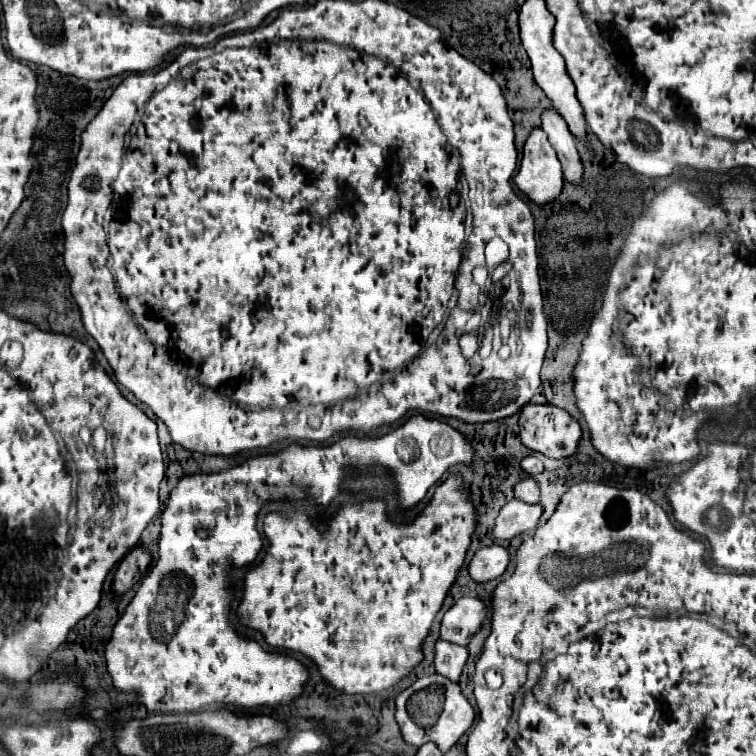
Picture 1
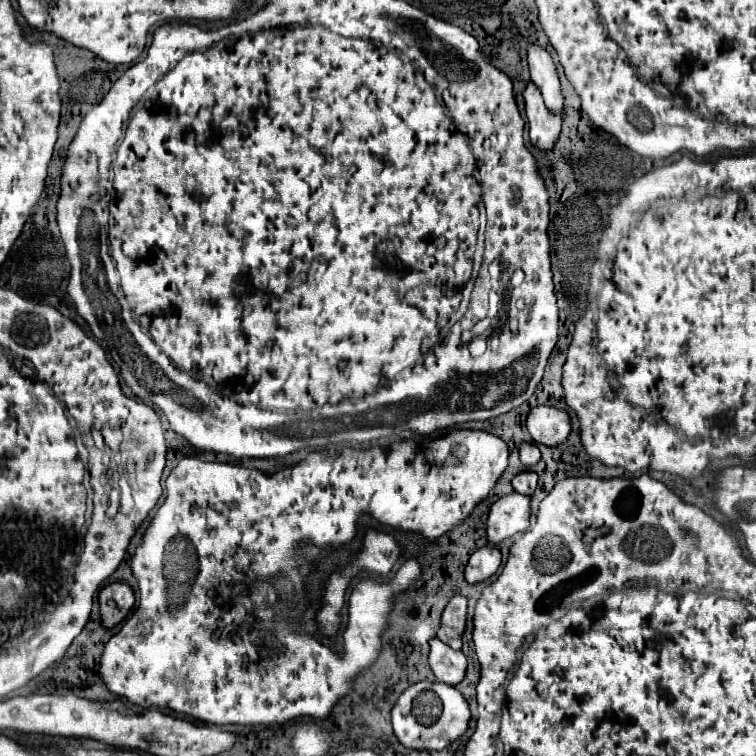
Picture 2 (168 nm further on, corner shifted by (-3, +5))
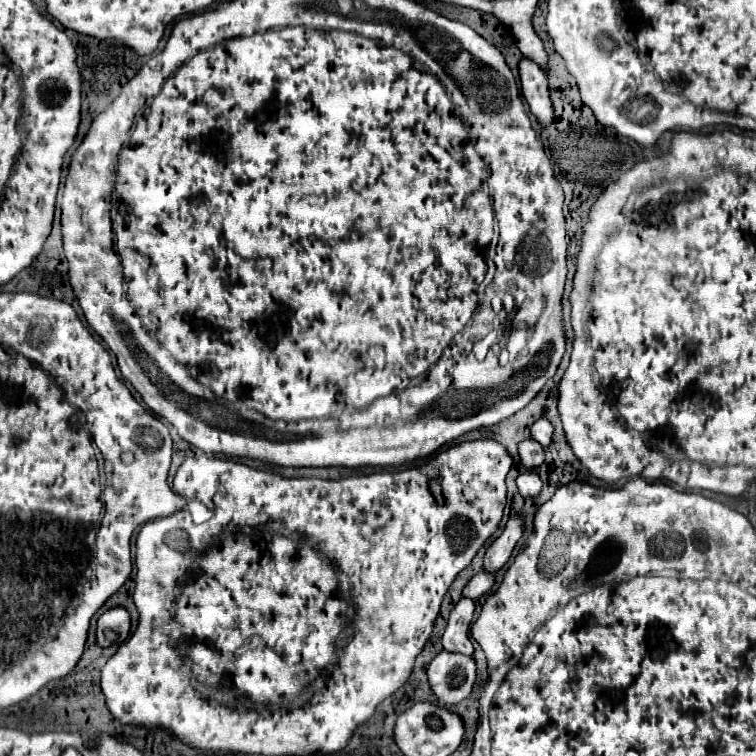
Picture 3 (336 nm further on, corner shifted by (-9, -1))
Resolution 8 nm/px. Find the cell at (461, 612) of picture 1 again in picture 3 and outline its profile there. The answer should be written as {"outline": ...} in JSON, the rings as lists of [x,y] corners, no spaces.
{"outline":[[[465,597],[453,607],[447,621],[447,629],[441,637],[445,649],[463,655],[473,655],[473,645],[469,639],[469,625],[473,621],[473,611],[475,611],[475,601]]]}

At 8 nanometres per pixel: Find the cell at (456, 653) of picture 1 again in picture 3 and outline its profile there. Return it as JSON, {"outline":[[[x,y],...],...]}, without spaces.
{"outline":[[[441,651],[429,665],[429,683],[433,693],[445,705],[463,701],[475,683],[475,661],[461,653]]]}

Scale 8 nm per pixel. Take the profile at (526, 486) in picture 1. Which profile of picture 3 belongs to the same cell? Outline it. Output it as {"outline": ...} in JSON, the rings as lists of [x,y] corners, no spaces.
{"outline":[[[525,471],[517,477],[517,489],[519,489],[521,497],[525,497],[525,499],[527,497],[535,499],[541,493],[541,487],[543,487],[543,483],[535,471]]]}

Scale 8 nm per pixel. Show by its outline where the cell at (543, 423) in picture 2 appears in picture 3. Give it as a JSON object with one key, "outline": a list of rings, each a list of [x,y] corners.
{"outline":[[[539,419],[537,423],[533,423],[531,427],[531,437],[541,443],[543,447],[549,447],[551,441],[553,441],[553,425],[547,421],[547,419]]]}

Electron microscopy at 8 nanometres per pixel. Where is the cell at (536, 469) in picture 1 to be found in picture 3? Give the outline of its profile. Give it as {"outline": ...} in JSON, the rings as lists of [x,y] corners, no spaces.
{"outline":[[[527,439],[519,443],[519,457],[521,457],[523,467],[537,469],[545,461],[545,449],[537,441]]]}

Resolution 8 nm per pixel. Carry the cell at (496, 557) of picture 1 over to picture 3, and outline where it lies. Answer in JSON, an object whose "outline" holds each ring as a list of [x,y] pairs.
{"outline":[[[479,571],[479,573],[477,573],[477,575],[473,575],[473,579],[465,585],[465,589],[463,589],[463,597],[479,599],[481,595],[489,593],[493,585],[495,585],[495,573]]]}

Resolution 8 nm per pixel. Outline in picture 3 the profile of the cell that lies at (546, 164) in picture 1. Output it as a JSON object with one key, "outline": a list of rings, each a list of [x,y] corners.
{"outline":[[[523,59],[519,63],[519,75],[523,99],[527,101],[531,113],[537,117],[539,125],[547,127],[553,121],[553,103],[549,97],[547,75],[529,59]]]}

